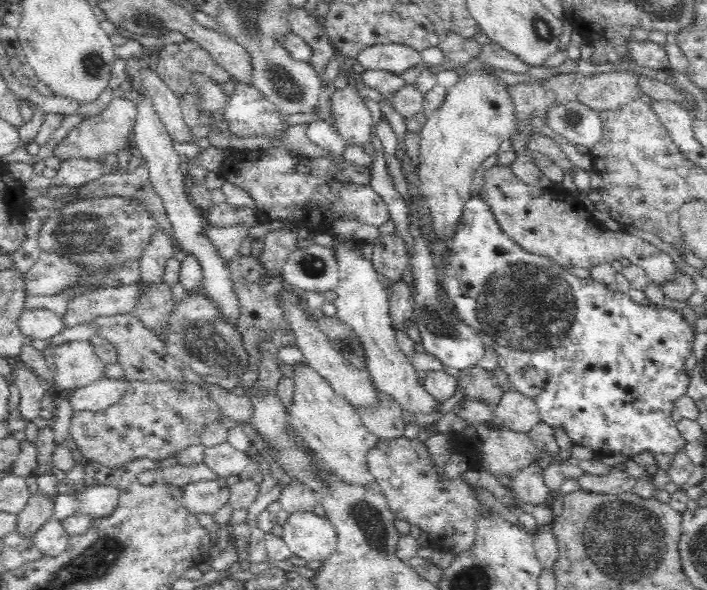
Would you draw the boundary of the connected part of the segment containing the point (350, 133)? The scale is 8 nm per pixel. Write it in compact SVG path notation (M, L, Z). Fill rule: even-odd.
M354 85L336 89L330 97L334 129L352 146L366 146L372 142L372 113Z

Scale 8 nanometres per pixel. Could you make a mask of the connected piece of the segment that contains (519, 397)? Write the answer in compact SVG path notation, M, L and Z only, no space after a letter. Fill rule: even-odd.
M511 389L491 411L490 424L494 428L528 433L540 421L541 416L534 400Z

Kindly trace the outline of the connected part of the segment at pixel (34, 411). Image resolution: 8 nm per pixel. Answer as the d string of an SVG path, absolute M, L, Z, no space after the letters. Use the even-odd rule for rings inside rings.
M21 361L13 369L15 384L20 390L19 410L27 421L34 422L40 418L42 398L51 390Z

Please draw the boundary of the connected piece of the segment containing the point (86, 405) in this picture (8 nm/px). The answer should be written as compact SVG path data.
M104 376L93 384L76 389L71 406L75 411L103 411L114 406L127 394L129 382Z

